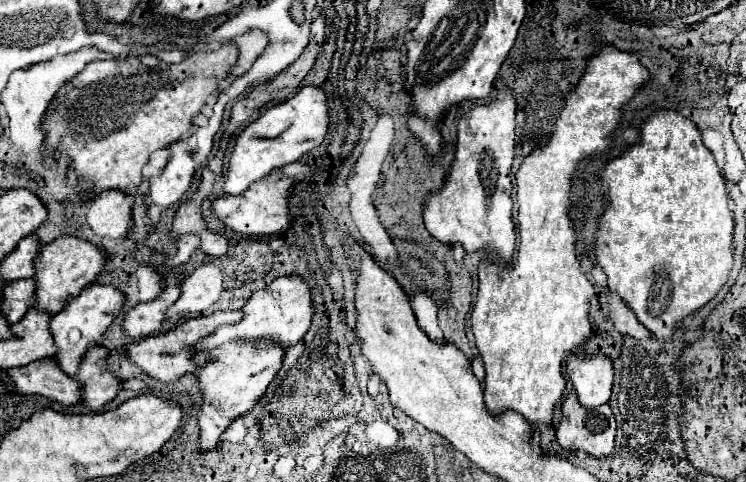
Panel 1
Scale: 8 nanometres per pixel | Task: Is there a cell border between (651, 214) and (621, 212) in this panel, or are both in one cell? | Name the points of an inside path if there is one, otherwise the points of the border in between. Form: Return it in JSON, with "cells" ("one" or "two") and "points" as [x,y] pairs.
{"cells":"one","points":[[635,219]]}

